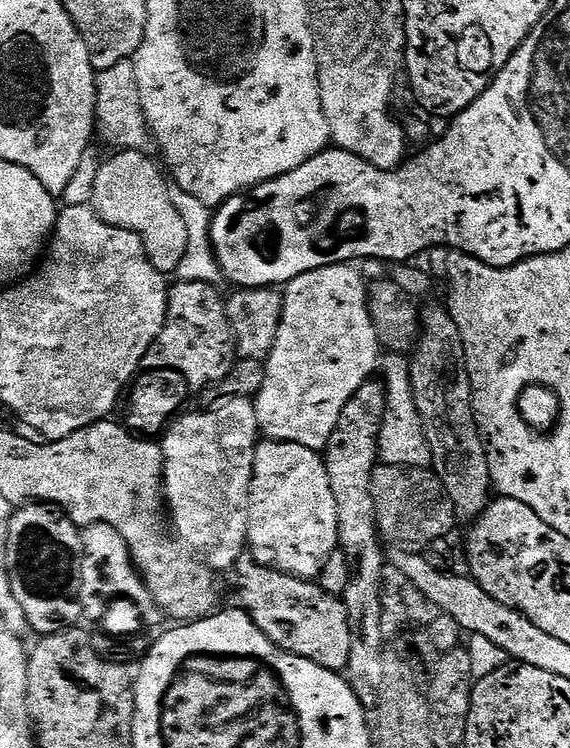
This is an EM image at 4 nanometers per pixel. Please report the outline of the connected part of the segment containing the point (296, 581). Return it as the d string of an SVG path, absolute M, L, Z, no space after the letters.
M251 554L240 557L234 569L240 587L239 607L282 650L306 658L331 672L343 673L350 662L350 618L343 599L326 594L319 583L303 580L277 568L267 568Z

